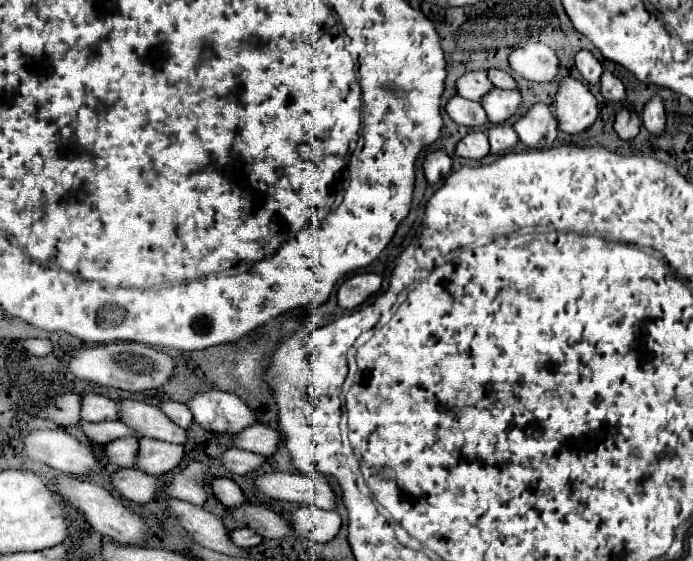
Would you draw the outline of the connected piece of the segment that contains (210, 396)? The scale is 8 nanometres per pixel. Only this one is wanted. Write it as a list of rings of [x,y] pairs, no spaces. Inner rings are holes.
[[[207,390],[195,394],[187,402],[187,408],[191,410],[193,420],[211,432],[237,434],[243,428],[255,424],[255,416],[247,404],[229,392]]]

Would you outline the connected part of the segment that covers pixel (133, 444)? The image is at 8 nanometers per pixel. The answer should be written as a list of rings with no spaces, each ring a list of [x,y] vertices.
[[[127,436],[123,440],[109,442],[109,444],[105,444],[105,454],[119,468],[133,468],[135,458],[137,458],[137,440]]]

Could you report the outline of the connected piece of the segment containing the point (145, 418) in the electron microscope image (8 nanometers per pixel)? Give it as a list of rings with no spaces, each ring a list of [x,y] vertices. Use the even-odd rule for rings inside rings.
[[[117,400],[119,420],[129,428],[139,432],[139,438],[153,440],[171,440],[173,444],[185,444],[185,430],[175,426],[157,406],[139,402],[139,400]],[[167,436],[185,436],[185,438],[167,438]]]

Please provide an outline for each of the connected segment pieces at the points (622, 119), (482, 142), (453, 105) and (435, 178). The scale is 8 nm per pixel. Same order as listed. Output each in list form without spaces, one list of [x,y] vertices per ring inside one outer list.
[[[621,108],[617,112],[617,116],[615,116],[613,128],[619,134],[619,138],[623,138],[623,140],[635,138],[639,134],[639,128],[641,128],[641,118],[639,118],[639,114],[635,110]]]
[[[469,132],[465,138],[461,138],[457,142],[455,154],[461,158],[469,158],[469,160],[481,160],[489,154],[489,140],[487,134],[483,132]]]
[[[453,96],[447,106],[445,106],[449,118],[461,126],[469,126],[469,128],[481,128],[487,124],[487,116],[485,110],[479,102],[461,98],[461,96]]]
[[[435,150],[435,152],[429,152],[425,156],[425,162],[423,162],[423,168],[425,168],[425,178],[427,182],[435,184],[439,182],[441,178],[445,178],[451,170],[451,158],[445,150]]]

